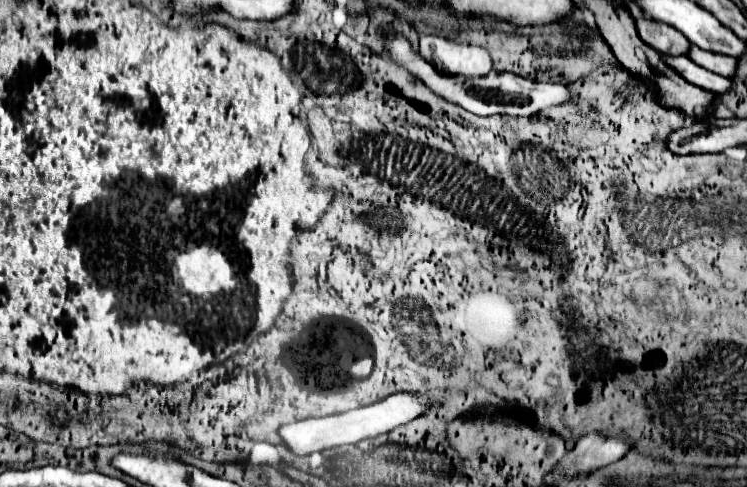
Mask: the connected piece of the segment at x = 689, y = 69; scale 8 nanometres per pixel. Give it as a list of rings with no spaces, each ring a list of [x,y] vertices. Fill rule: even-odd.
[[[663,57],[663,61],[673,67],[683,79],[687,79],[689,83],[701,87],[701,89],[707,89],[711,93],[717,93],[717,95],[723,95],[727,91],[731,91],[731,79],[727,77],[719,77],[703,67],[699,67],[697,63],[693,63],[689,57]]]

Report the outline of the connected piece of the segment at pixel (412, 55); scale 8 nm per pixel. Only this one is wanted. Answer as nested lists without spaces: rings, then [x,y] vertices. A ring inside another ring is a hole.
[[[389,35],[387,37],[387,49],[389,49],[389,59],[393,59],[395,63],[407,67],[415,77],[419,77],[423,83],[427,83],[427,87],[441,95],[443,99],[461,105],[463,109],[475,113],[475,115],[493,115],[493,113],[501,113],[501,115],[513,115],[513,117],[531,117],[537,115],[543,109],[555,107],[555,105],[563,105],[571,99],[569,89],[565,85],[555,85],[555,83],[539,83],[539,81],[531,81],[531,79],[523,79],[519,75],[513,73],[497,73],[491,71],[487,77],[453,77],[453,75],[443,75],[439,71],[435,71],[429,63],[425,63],[419,53],[415,53],[409,45],[407,39],[399,37],[399,35]]]

